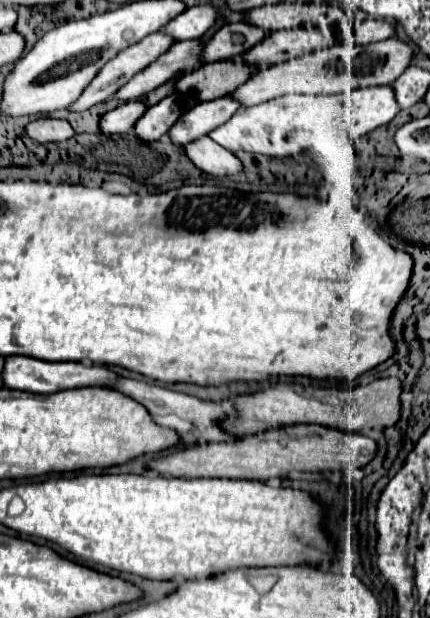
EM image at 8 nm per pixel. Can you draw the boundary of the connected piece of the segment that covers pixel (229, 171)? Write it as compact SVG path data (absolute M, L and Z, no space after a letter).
M200 137L198 141L192 141L184 147L186 155L194 161L198 169L202 169L208 175L214 177L226 177L226 175L238 175L242 173L240 159L230 153L228 149L214 143L210 137Z

